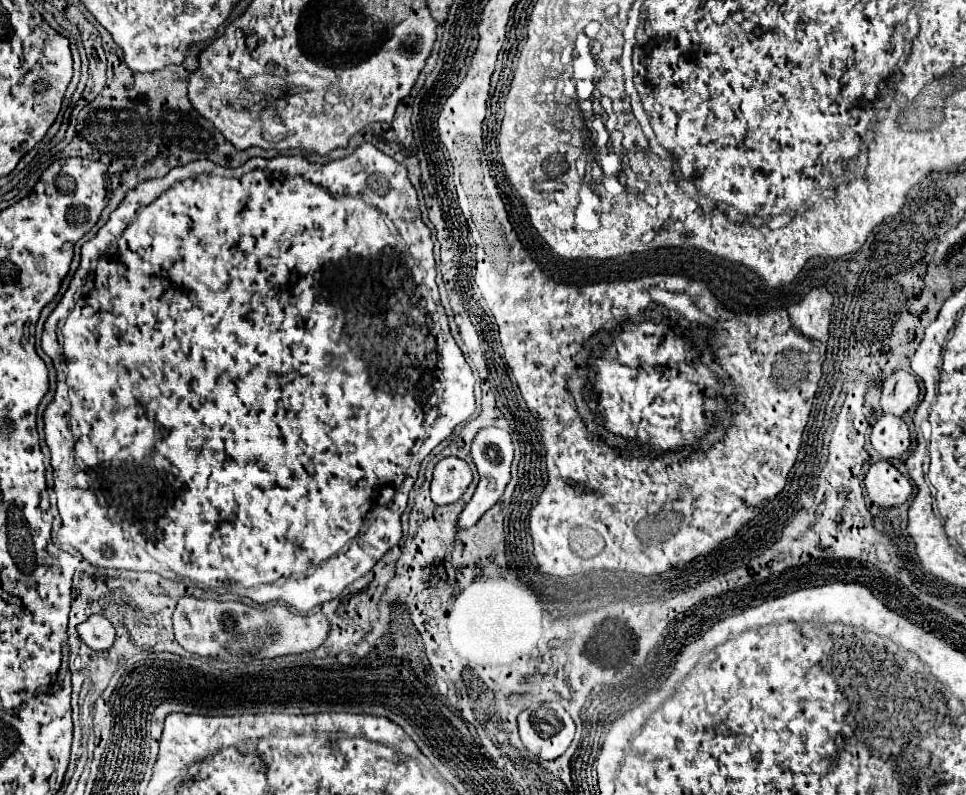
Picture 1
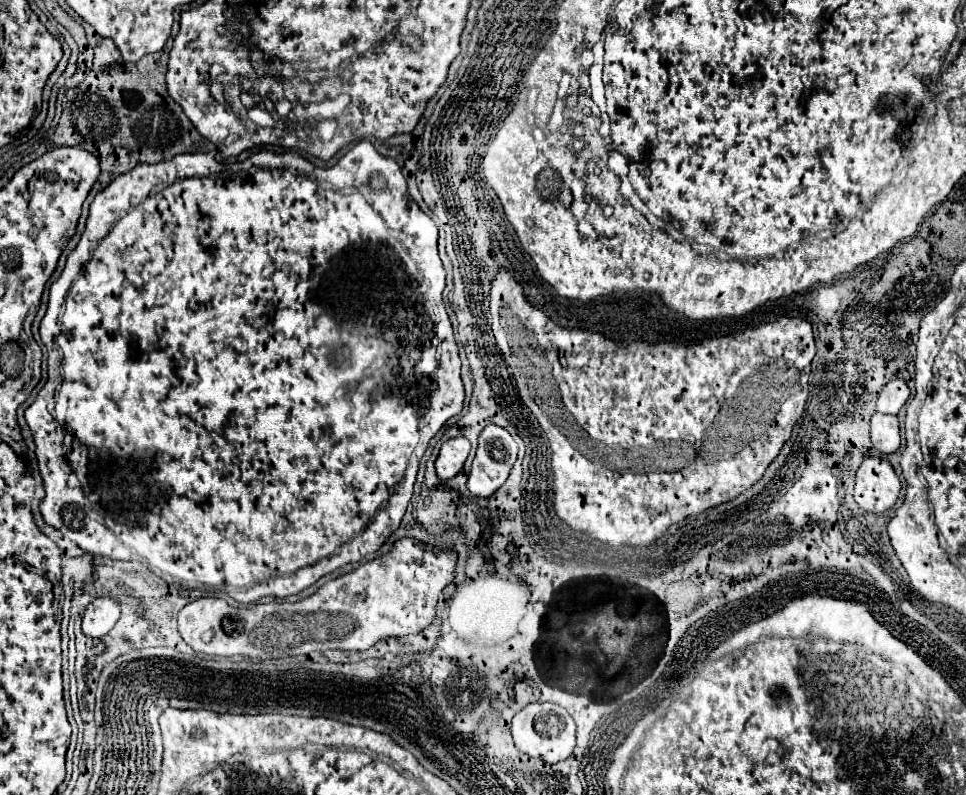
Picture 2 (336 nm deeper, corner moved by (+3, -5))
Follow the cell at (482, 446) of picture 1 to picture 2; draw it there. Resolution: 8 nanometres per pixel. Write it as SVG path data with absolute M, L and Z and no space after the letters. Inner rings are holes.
M489 423L479 435L477 455L467 481L469 491L475 497L493 495L509 477L509 471L517 459L517 443L507 429Z

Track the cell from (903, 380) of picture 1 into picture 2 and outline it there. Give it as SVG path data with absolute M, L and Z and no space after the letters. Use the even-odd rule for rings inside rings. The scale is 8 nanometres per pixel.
M895 379L895 381L889 381L879 399L877 399L877 411L881 413L891 413L891 415L897 415L899 409L905 405L905 401L909 399L909 387L903 379Z

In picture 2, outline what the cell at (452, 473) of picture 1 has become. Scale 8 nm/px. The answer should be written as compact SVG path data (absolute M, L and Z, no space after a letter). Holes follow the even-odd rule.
M455 437L455 439L447 439L443 445L441 445L441 451L439 451L439 457L435 461L435 467L437 467L437 475L441 479L449 479L449 477L455 477L465 459L469 455L469 441L465 437Z

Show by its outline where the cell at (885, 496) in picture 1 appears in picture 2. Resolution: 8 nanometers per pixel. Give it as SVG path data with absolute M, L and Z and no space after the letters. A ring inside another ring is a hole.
M867 457L857 469L855 501L867 513L889 511L901 493L901 481L887 459Z

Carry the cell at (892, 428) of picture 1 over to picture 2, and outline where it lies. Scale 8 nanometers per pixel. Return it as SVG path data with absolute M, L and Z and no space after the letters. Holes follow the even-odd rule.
M873 413L871 415L871 441L875 449L881 453L895 453L901 445L901 435L899 435L899 423L895 415L885 415L885 413Z

